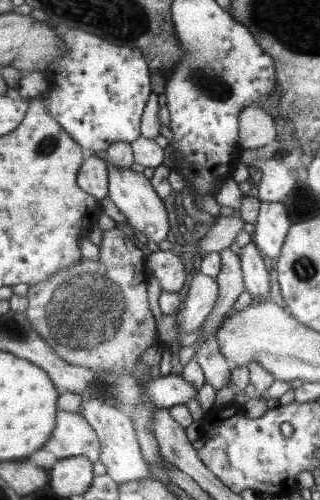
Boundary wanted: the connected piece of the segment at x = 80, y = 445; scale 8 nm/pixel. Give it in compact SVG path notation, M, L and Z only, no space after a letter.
M58 409L56 419L56 429L42 450L52 452L57 459L78 455L92 463L100 460L100 442L80 413Z

